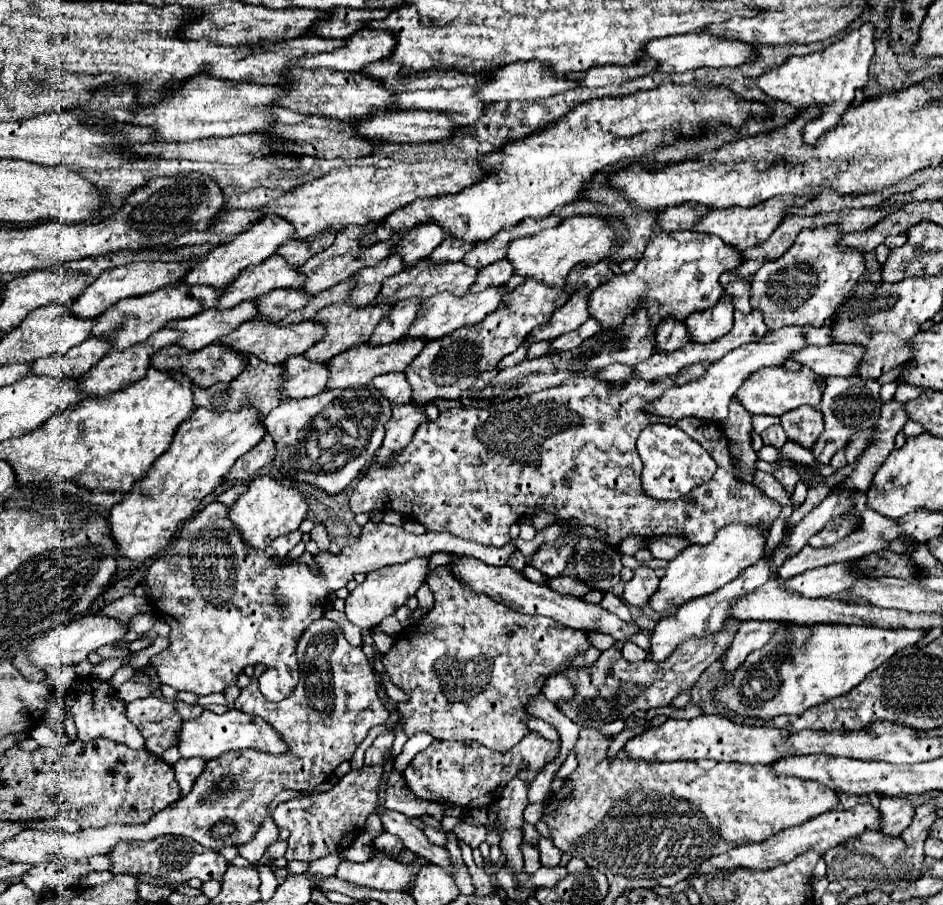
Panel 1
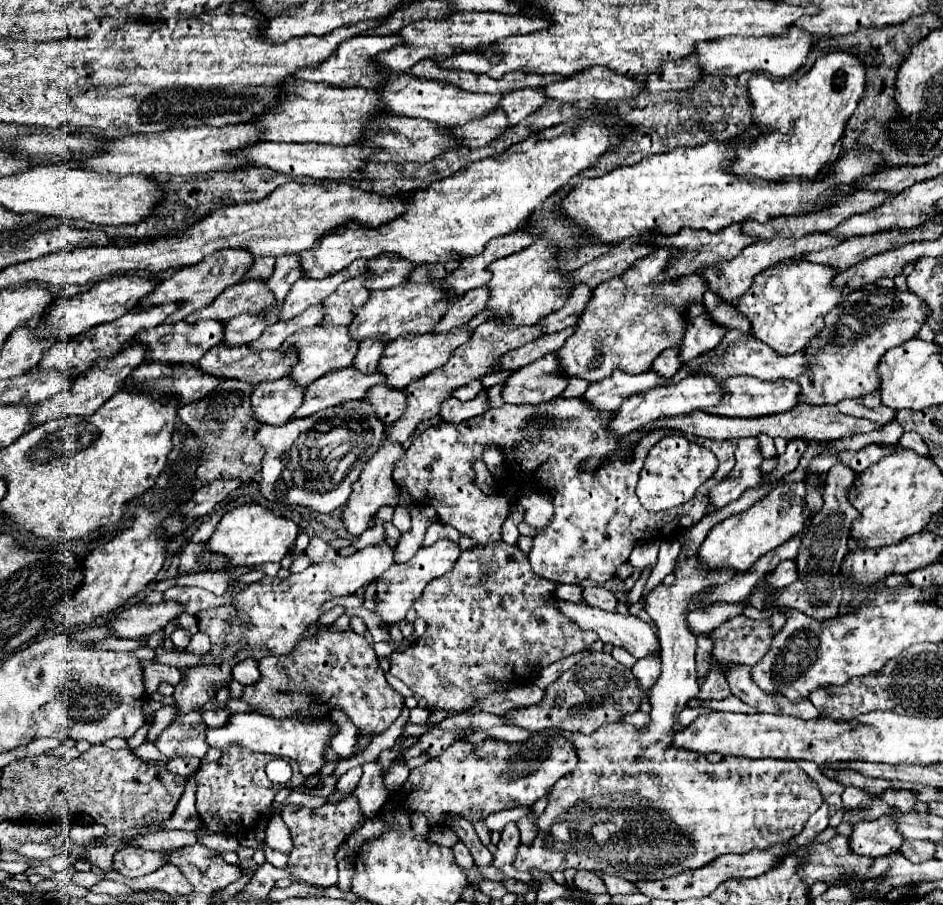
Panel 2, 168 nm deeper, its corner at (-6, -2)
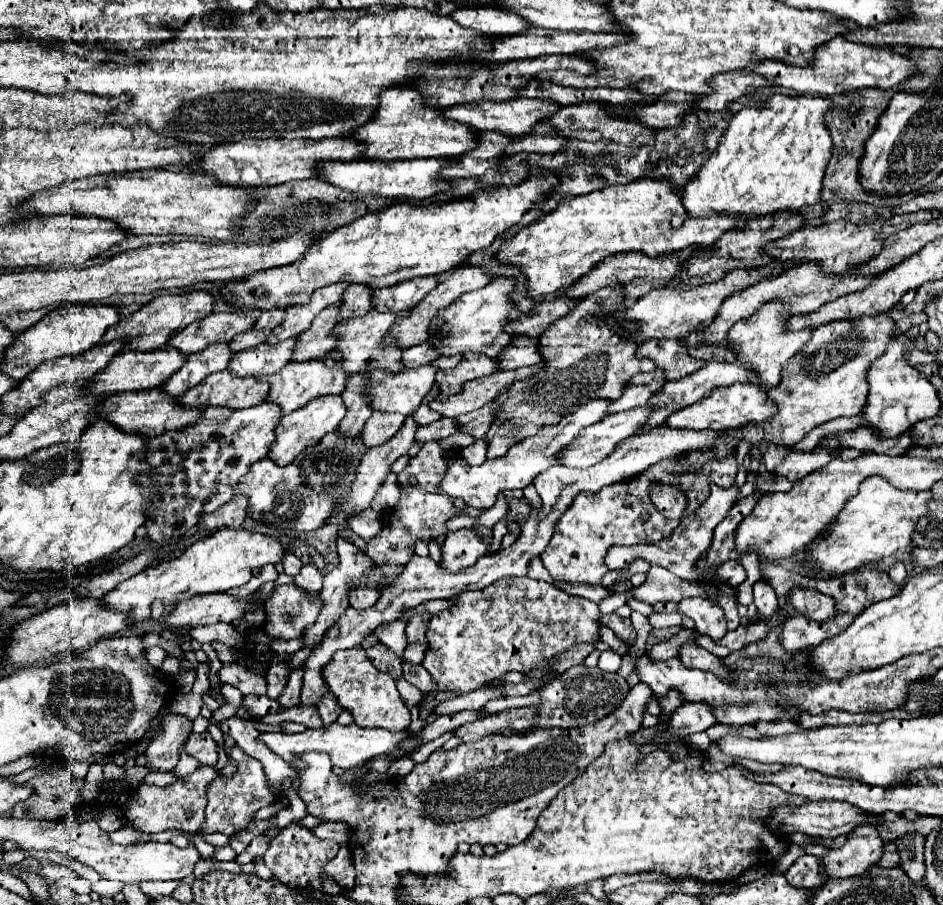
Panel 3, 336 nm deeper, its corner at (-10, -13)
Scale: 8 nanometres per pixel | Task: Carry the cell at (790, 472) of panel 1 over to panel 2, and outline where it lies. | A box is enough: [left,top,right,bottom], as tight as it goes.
[697,482,805,574]

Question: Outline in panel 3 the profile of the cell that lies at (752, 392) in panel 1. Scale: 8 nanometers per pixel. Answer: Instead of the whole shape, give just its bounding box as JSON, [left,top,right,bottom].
[663,383,775,431]

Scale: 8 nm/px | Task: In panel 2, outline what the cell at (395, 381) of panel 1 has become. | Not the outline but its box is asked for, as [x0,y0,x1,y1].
[367,384,407,424]

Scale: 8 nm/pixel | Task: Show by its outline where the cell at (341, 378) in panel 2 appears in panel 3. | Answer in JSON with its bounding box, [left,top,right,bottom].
[267,397,347,465]

